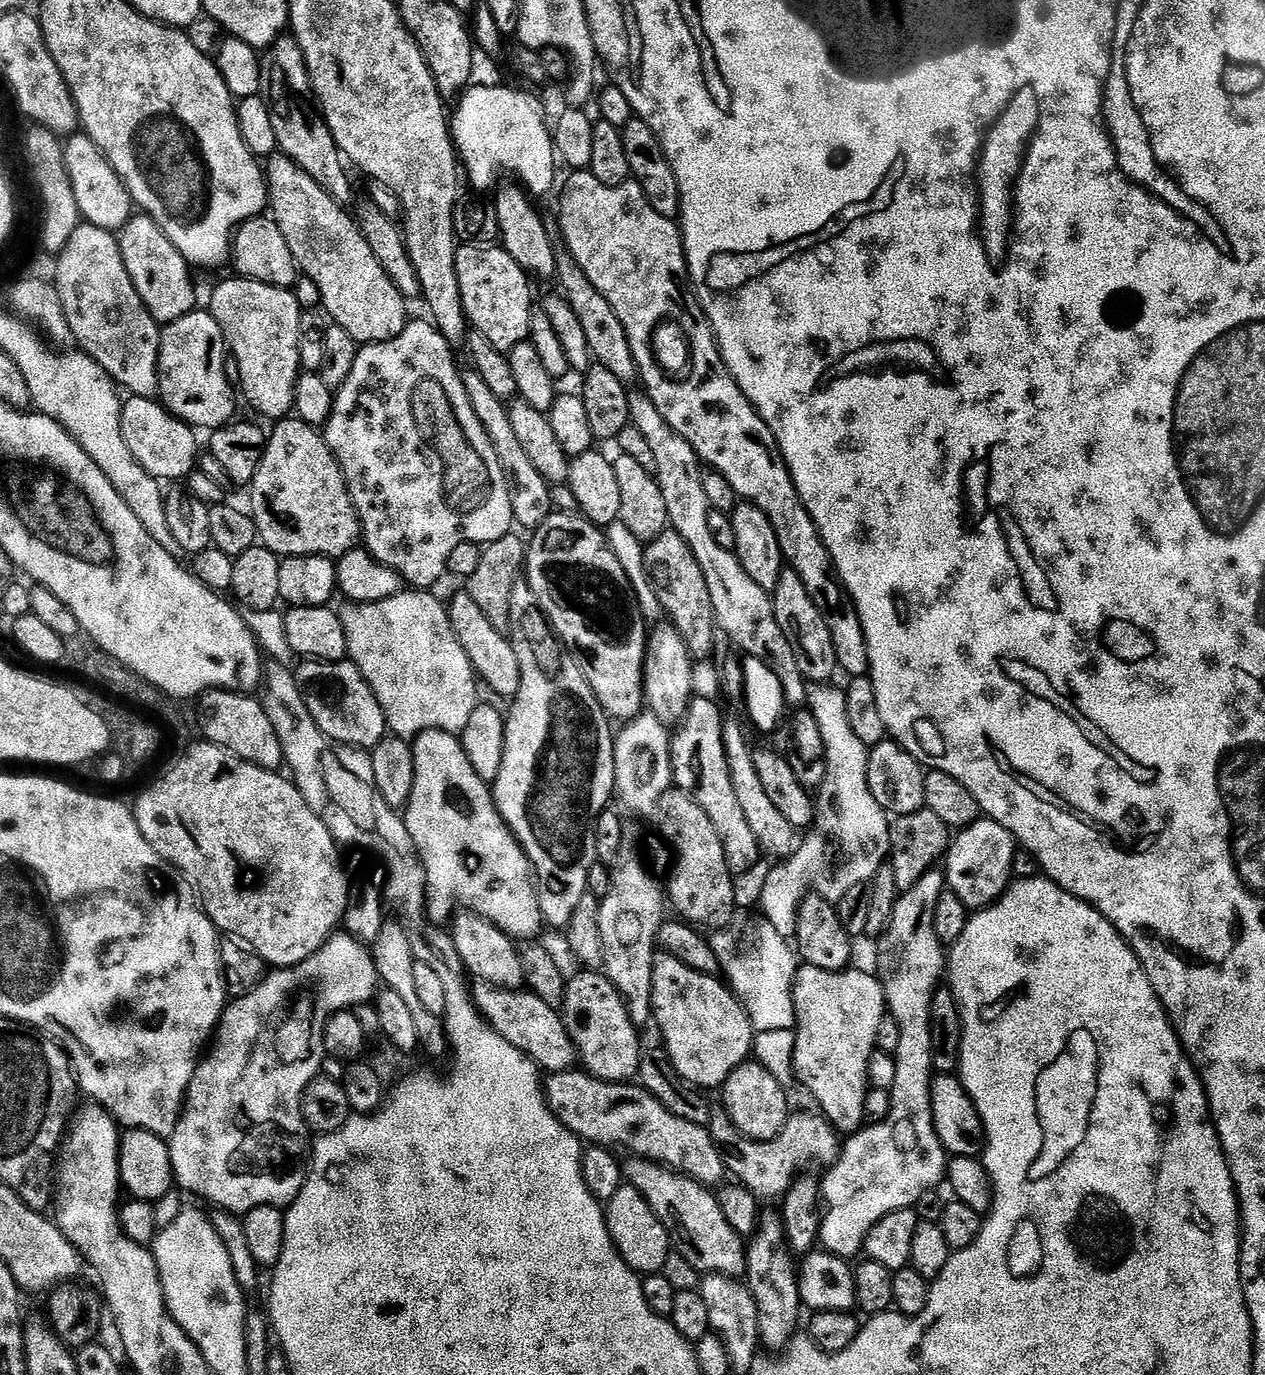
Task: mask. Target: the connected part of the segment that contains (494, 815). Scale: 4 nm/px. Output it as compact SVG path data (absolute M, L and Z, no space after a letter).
M426 729L426 731L421 732L419 736L415 737L410 745L413 752L414 784L413 792L409 796L406 811L403 813L402 819L410 830L410 838L416 844L416 851L420 853L422 873L424 872L425 878L428 879L429 890L440 900L456 899L460 903L460 906L463 906L467 911L477 912L482 918L486 918L494 926L498 926L513 938L535 937L536 920L538 924L541 915L538 907L538 897L534 887L532 863L528 860L528 855L524 853L523 846L509 832L507 822L501 818L500 812L496 808L496 799L492 797L489 781L483 780L474 770L474 766L470 766L470 760L466 758L466 750L464 749L461 737L454 733L443 732L438 729Z

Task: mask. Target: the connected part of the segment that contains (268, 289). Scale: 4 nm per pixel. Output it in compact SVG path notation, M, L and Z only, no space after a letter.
M235 278L236 280L228 280L225 284L220 284L216 288L216 293L212 296L212 305L210 311L213 318L220 323L220 329L224 331L227 343L230 345L230 352L236 355L236 368L240 371L240 384L244 387L244 396L261 412L264 416L269 416L272 422L279 422L293 411L294 405L297 401L298 387L296 388L296 379L302 376L302 369L300 367L300 341L302 339L302 331L300 332L300 312L302 306L296 300L295 291L287 288L279 288L278 286L270 286L263 284L257 280L246 280L243 278Z

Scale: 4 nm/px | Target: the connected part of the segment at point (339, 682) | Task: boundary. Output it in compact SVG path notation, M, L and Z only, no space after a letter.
M348 658L339 662L304 662L294 673L297 688L314 722L318 722L330 739L361 750L371 750L385 738L389 729L382 706L366 678Z

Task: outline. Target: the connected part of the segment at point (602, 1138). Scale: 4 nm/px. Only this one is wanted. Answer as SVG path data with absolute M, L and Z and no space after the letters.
M569 1070L551 1073L543 1081L542 1093L557 1122L589 1145L621 1148L629 1157L663 1164L705 1186L719 1185L726 1176L724 1156L713 1142L711 1131L703 1124L670 1114L658 1098L635 1083L599 1080L583 1070Z

